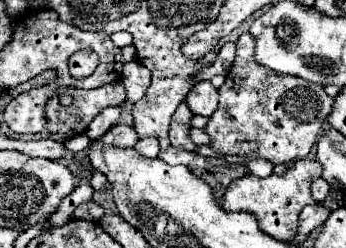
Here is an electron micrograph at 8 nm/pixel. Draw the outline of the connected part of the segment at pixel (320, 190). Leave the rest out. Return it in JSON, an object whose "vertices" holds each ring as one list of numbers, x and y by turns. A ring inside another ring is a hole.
{"vertices":[[322,177,314,179,314,183,312,183,312,195,314,195,314,199,322,201,328,193,330,193,330,185]]}

